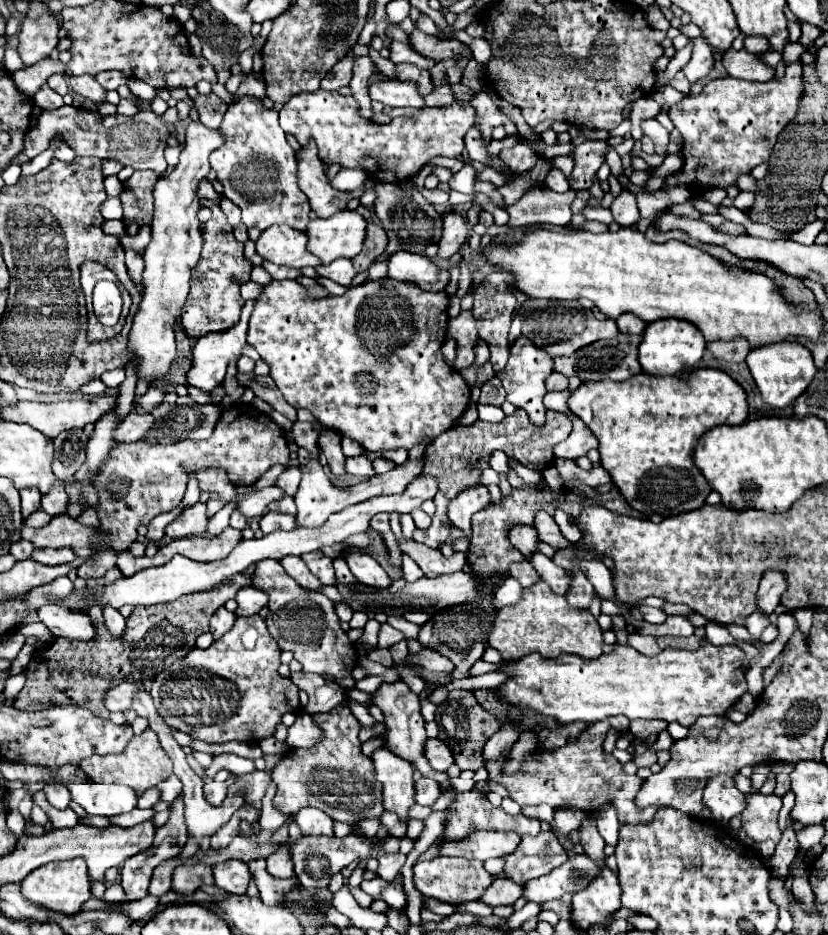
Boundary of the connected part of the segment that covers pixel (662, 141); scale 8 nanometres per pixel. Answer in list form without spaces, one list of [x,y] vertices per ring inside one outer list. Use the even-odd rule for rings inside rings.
[[[654,119],[642,121],[642,133],[654,141],[658,155],[668,151],[668,131],[658,121],[654,121]]]

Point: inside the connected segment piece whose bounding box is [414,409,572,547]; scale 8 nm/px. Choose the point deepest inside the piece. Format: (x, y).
(457, 459)

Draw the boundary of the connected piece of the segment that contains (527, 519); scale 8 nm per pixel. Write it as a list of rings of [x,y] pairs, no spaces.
[[[524,483],[520,489],[512,489],[510,497],[504,497],[498,505],[490,505],[490,509],[484,509],[482,513],[476,513],[472,517],[472,535],[470,535],[470,547],[468,547],[468,565],[470,567],[464,567],[464,571],[470,571],[478,579],[490,579],[490,577],[498,577],[498,575],[508,577],[510,563],[518,563],[518,561],[526,559],[522,553],[518,553],[518,549],[514,549],[510,545],[510,541],[506,541],[506,525],[510,525],[510,521],[522,521],[526,525],[532,525],[536,511],[544,509],[548,513],[554,513],[556,507],[562,507],[566,513],[570,513],[570,517],[576,517],[584,505],[592,505],[592,503],[594,501],[590,501],[586,497],[578,497],[572,491],[552,495],[550,489],[542,487],[542,485]]]

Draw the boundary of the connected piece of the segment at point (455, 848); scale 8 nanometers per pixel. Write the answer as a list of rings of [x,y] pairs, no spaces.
[[[472,831],[468,837],[460,841],[444,841],[440,843],[440,855],[446,857],[466,857],[486,861],[490,857],[502,857],[512,853],[520,841],[516,833],[502,831]]]

